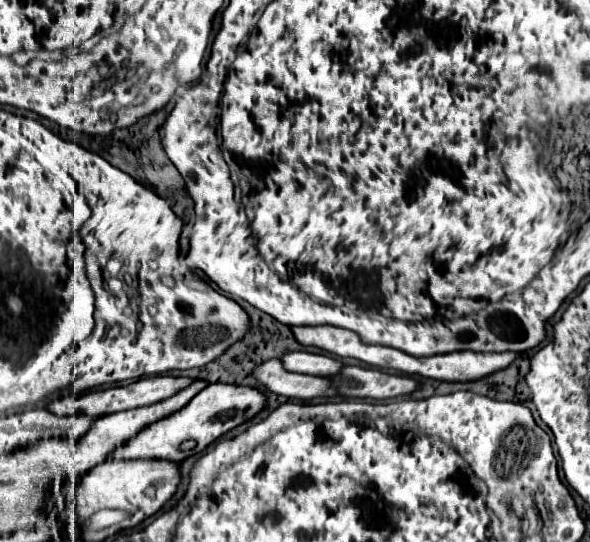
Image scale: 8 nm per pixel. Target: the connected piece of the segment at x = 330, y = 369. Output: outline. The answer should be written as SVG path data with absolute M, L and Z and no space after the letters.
M289 352L281 358L285 362L285 368L293 372L313 374L313 376L333 376L343 370L343 364L335 358L329 358L325 354L311 354L311 352Z

